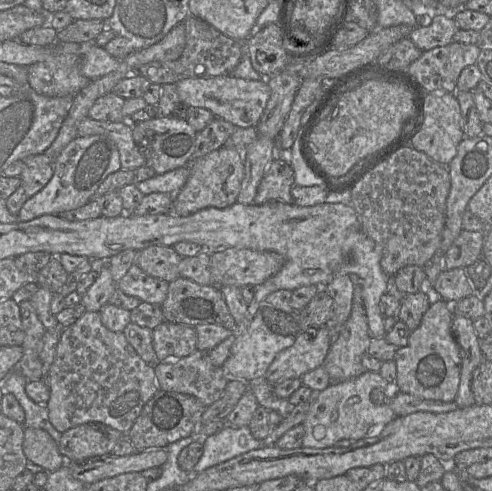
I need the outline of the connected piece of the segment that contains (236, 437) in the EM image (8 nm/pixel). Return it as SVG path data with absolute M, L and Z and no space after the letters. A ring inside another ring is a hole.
M248 426L225 427L204 440L204 451L194 467L194 473L204 472L213 466L263 446L264 443L253 436Z

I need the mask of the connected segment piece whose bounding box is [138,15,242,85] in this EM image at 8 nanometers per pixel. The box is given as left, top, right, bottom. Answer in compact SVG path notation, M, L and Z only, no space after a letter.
M189 15L181 23L185 26L186 43L177 60L150 62L142 65L138 73L149 82L164 85L176 84L185 78L211 78L229 75L242 57L242 42L229 38L208 23Z

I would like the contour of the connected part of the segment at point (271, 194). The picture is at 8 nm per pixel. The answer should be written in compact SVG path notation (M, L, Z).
M274 158L266 168L260 181L254 204L262 205L269 201L282 201L293 204L291 189L294 185L294 171L284 159Z

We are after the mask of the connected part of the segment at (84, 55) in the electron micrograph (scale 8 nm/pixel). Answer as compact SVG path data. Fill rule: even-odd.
M95 41L80 43L80 71L91 81L103 77L120 66L120 61L109 55Z

